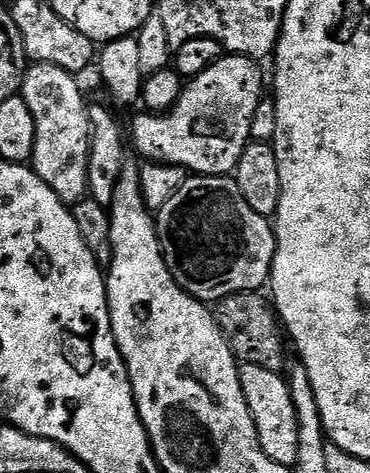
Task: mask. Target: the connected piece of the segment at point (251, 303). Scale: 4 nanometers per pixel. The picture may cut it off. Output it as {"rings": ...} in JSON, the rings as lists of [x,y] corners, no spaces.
{"rings":[[[258,292],[233,294],[217,303],[212,313],[239,363],[256,364],[256,368],[268,368],[268,372],[282,374],[288,366],[288,338],[273,305],[267,299],[265,302],[262,296]]]}

